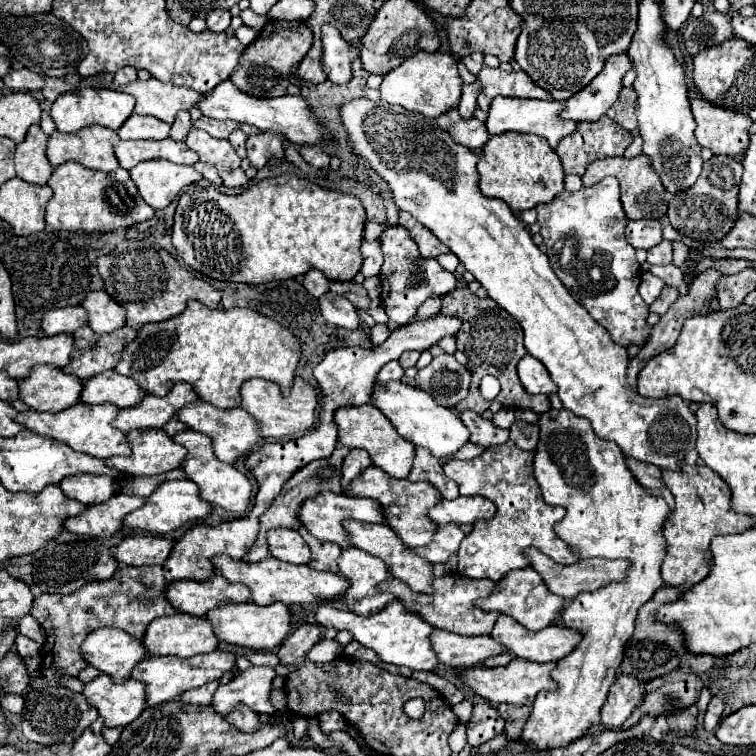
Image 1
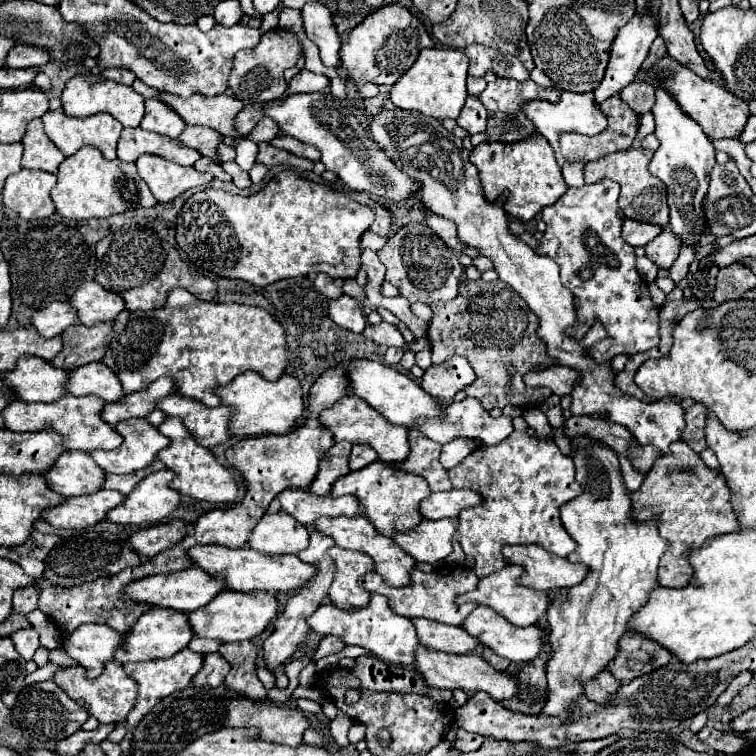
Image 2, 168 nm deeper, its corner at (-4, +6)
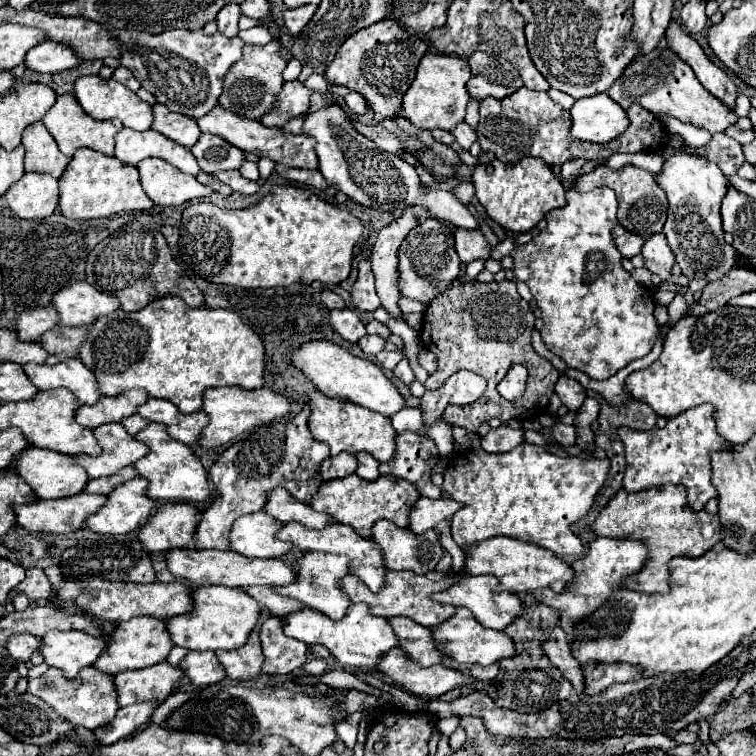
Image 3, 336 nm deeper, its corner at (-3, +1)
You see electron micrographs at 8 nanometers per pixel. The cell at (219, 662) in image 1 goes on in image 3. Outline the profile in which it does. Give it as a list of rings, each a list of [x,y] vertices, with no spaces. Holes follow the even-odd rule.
[[[159,662],[151,668],[127,670],[115,674],[115,686],[119,692],[119,706],[135,702],[157,702],[163,704],[175,690],[175,684],[183,680],[183,670],[169,662]]]

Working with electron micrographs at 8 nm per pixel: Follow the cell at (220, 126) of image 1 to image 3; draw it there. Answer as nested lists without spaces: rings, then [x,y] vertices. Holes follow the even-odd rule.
[[[293,80],[293,82],[285,82],[283,90],[277,96],[275,106],[263,114],[263,118],[259,118],[259,122],[263,126],[275,126],[281,128],[283,124],[287,124],[291,118],[301,116],[309,110],[309,102],[311,102],[311,94],[313,90],[307,88],[303,82]]]

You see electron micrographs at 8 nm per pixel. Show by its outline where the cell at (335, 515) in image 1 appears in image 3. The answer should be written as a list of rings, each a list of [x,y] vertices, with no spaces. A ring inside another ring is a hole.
[[[275,488],[269,492],[269,500],[263,510],[279,522],[301,522],[317,530],[335,522],[329,514],[313,510],[309,504],[299,502],[293,494],[287,494],[287,490],[283,488]]]

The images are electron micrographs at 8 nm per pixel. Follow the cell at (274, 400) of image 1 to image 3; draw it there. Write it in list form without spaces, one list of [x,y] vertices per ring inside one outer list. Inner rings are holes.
[[[223,386],[223,388],[209,388],[203,394],[203,410],[209,414],[209,424],[203,430],[199,444],[203,448],[217,448],[229,444],[235,436],[259,428],[263,424],[271,424],[291,412],[289,398],[273,392],[271,388],[259,390],[243,390],[241,386]]]

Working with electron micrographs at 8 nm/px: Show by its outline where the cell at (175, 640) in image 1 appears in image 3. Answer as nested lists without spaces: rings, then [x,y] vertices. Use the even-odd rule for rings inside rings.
[[[131,618],[127,622],[121,622],[115,632],[107,638],[107,646],[103,650],[103,654],[99,656],[99,660],[95,662],[95,668],[107,672],[107,674],[119,674],[123,670],[131,670],[131,668],[147,668],[159,662],[167,660],[167,654],[171,652],[175,644],[171,642],[169,630],[165,620],[157,620],[157,618]]]

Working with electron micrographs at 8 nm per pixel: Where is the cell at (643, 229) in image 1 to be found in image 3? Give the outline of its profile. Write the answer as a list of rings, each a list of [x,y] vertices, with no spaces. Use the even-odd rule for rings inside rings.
[[[615,226],[613,228],[613,238],[615,238],[615,244],[617,244],[617,250],[625,256],[625,258],[633,258],[635,254],[641,252],[643,248],[643,238],[639,238],[637,234],[631,234],[629,230],[625,230],[623,226]]]

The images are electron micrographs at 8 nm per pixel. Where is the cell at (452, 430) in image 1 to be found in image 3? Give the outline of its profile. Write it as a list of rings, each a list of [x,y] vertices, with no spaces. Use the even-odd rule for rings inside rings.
[[[313,340],[313,342],[303,344],[299,350],[295,350],[293,364],[299,370],[303,370],[315,382],[315,386],[329,398],[341,398],[341,400],[361,404],[387,418],[405,408],[405,398],[377,364],[349,354],[347,350],[343,350],[341,346],[333,342]]]

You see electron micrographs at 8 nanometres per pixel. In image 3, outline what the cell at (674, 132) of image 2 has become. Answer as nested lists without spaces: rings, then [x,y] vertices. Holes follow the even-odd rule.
[[[673,134],[667,142],[669,148],[673,148],[673,154],[665,158],[661,172],[657,174],[657,184],[665,190],[669,200],[667,210],[667,222],[665,222],[665,236],[675,252],[677,264],[681,266],[683,274],[687,278],[705,276],[709,282],[721,278],[727,270],[735,266],[737,252],[733,246],[725,244],[723,240],[723,228],[721,228],[721,198],[725,196],[725,190],[729,186],[727,178],[723,178],[723,172],[719,166],[711,160],[707,160],[701,154],[685,152],[685,144],[677,140]]]

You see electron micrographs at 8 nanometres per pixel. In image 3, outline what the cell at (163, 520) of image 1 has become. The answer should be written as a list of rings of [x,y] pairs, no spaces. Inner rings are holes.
[[[133,478],[107,496],[107,504],[87,518],[85,526],[99,534],[127,534],[153,514],[155,500],[147,498],[147,478]]]

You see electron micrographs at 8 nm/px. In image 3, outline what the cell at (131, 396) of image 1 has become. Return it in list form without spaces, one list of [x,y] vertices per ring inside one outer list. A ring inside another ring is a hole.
[[[69,358],[55,366],[27,364],[25,372],[39,390],[67,388],[83,404],[95,404],[101,398],[99,384],[95,384],[95,374],[91,374],[91,370],[87,370],[79,358]]]

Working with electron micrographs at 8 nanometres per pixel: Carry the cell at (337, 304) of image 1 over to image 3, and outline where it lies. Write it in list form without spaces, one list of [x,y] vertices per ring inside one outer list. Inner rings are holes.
[[[353,308],[331,310],[331,326],[349,342],[357,342],[365,336],[365,326]]]

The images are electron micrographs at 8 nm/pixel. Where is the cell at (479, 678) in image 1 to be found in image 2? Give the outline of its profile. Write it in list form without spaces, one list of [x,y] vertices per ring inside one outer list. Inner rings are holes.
[[[418,645],[414,657],[416,657],[414,659],[414,669],[422,675],[422,679],[428,687],[462,689],[466,693],[486,691],[496,701],[508,699],[508,697],[512,697],[512,693],[516,693],[516,681],[512,681],[510,675],[492,669],[492,665],[488,665],[488,661],[484,661],[480,655],[450,655],[450,653],[432,651],[432,649],[426,649],[426,647]]]

